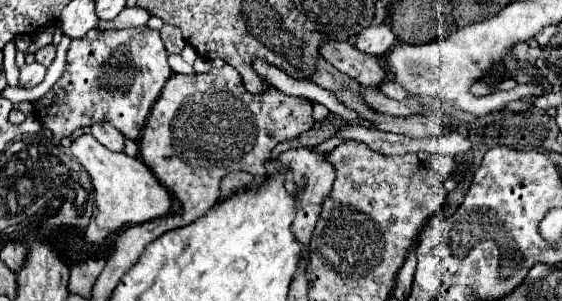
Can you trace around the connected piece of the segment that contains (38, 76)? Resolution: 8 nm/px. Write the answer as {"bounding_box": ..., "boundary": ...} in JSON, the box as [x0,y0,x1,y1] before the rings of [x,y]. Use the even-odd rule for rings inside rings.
{"bounding_box":[18,63,46,89],"boundary":[[[24,63],[20,67],[20,77],[18,77],[18,85],[24,89],[32,89],[36,87],[40,81],[44,81],[46,75],[46,67],[40,63]]]}

